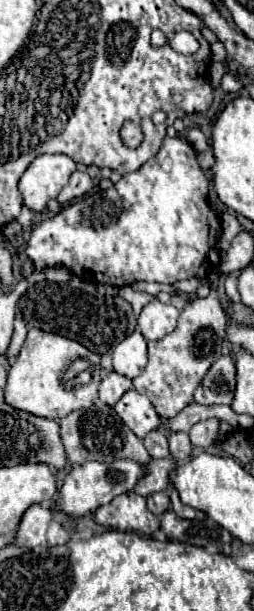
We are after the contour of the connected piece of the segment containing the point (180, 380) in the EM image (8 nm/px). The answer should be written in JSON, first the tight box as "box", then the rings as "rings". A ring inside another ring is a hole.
{"box":[134,289,226,421],"rings":[[[212,289],[208,297],[200,299],[200,301],[190,301],[186,305],[186,309],[180,313],[178,317],[178,327],[168,333],[166,337],[158,339],[158,341],[148,341],[148,365],[144,367],[144,371],[134,379],[134,389],[146,397],[150,397],[152,405],[156,407],[158,415],[168,421],[172,417],[176,417],[186,405],[190,405],[194,401],[194,391],[200,385],[200,381],[204,379],[204,375],[208,373],[208,369],[212,367],[212,363],[220,357],[220,345],[224,341],[224,325],[226,325],[226,315],[224,309],[220,305],[218,299],[218,291]],[[200,329],[208,329],[214,333],[214,351],[212,355],[202,355],[196,357],[192,353],[192,345],[194,345],[194,335]]]}

